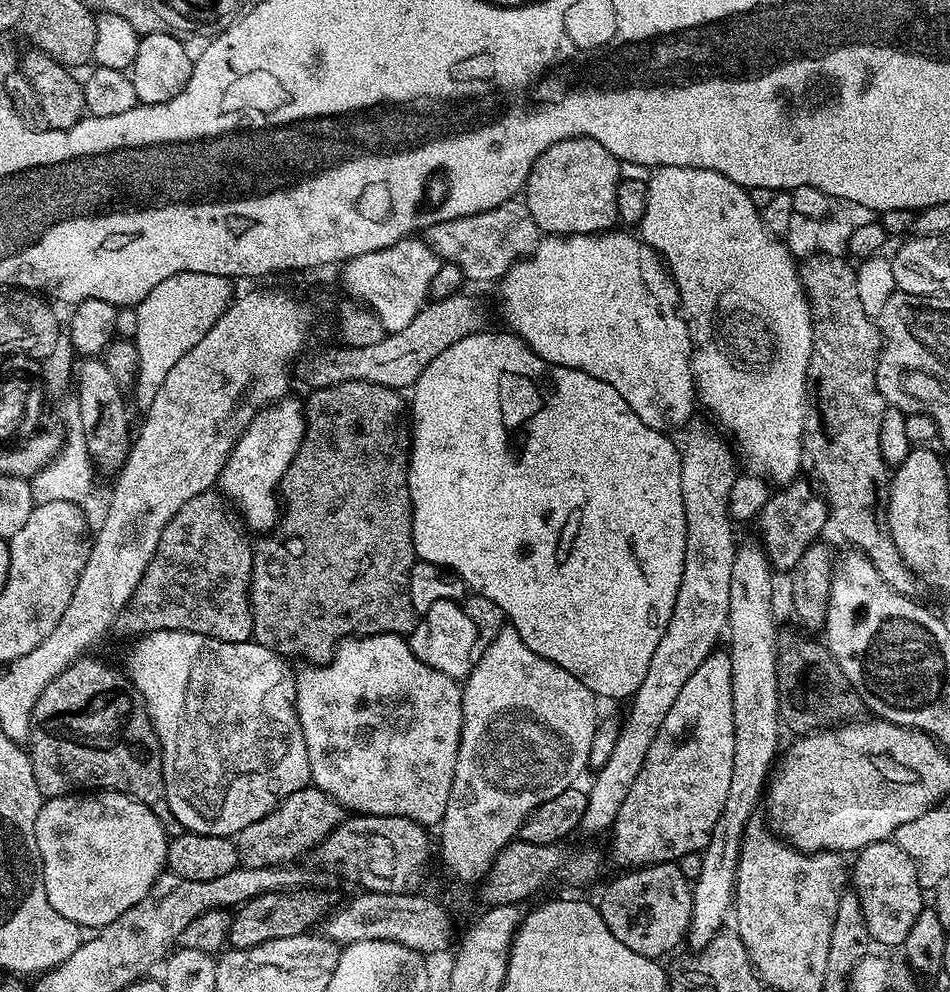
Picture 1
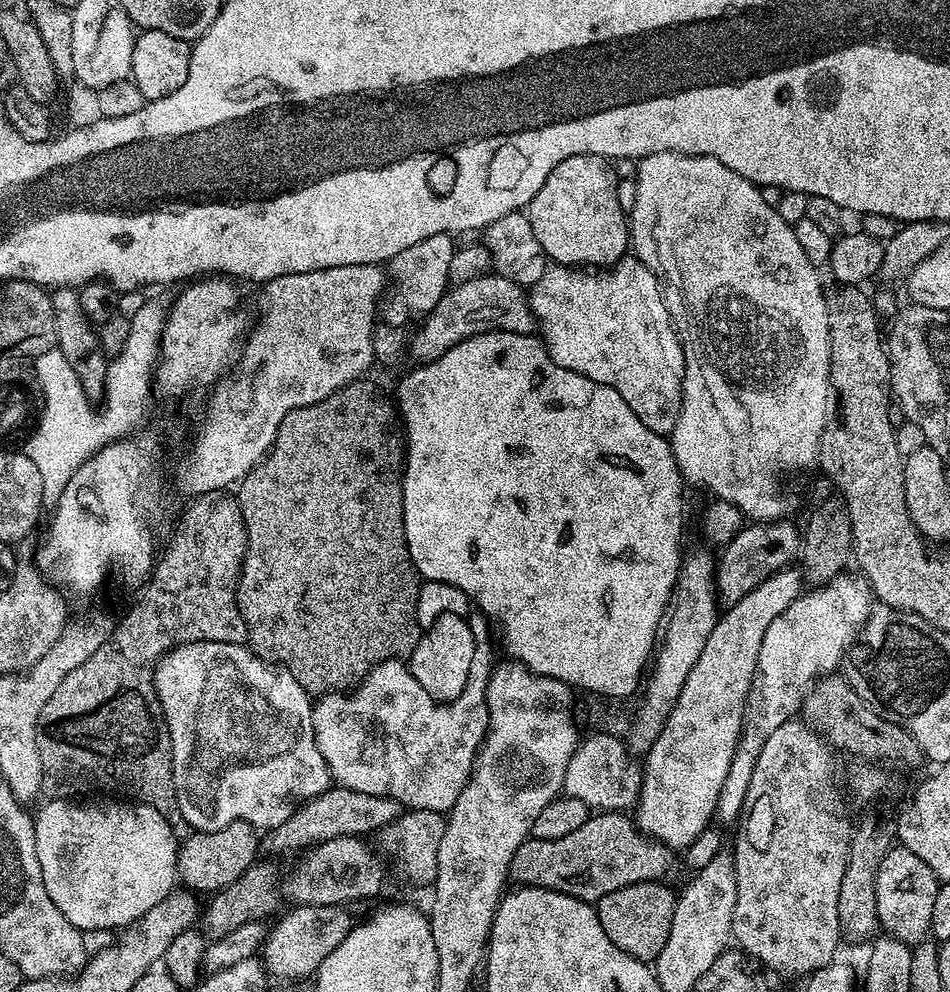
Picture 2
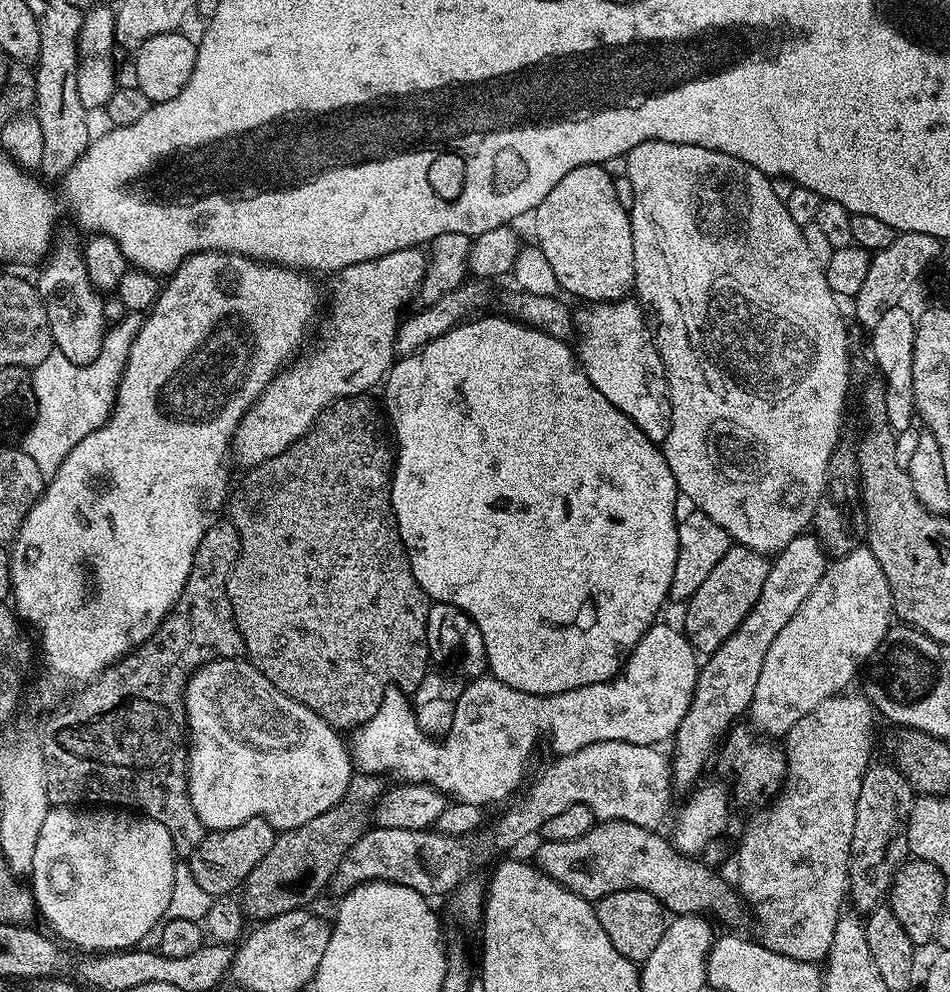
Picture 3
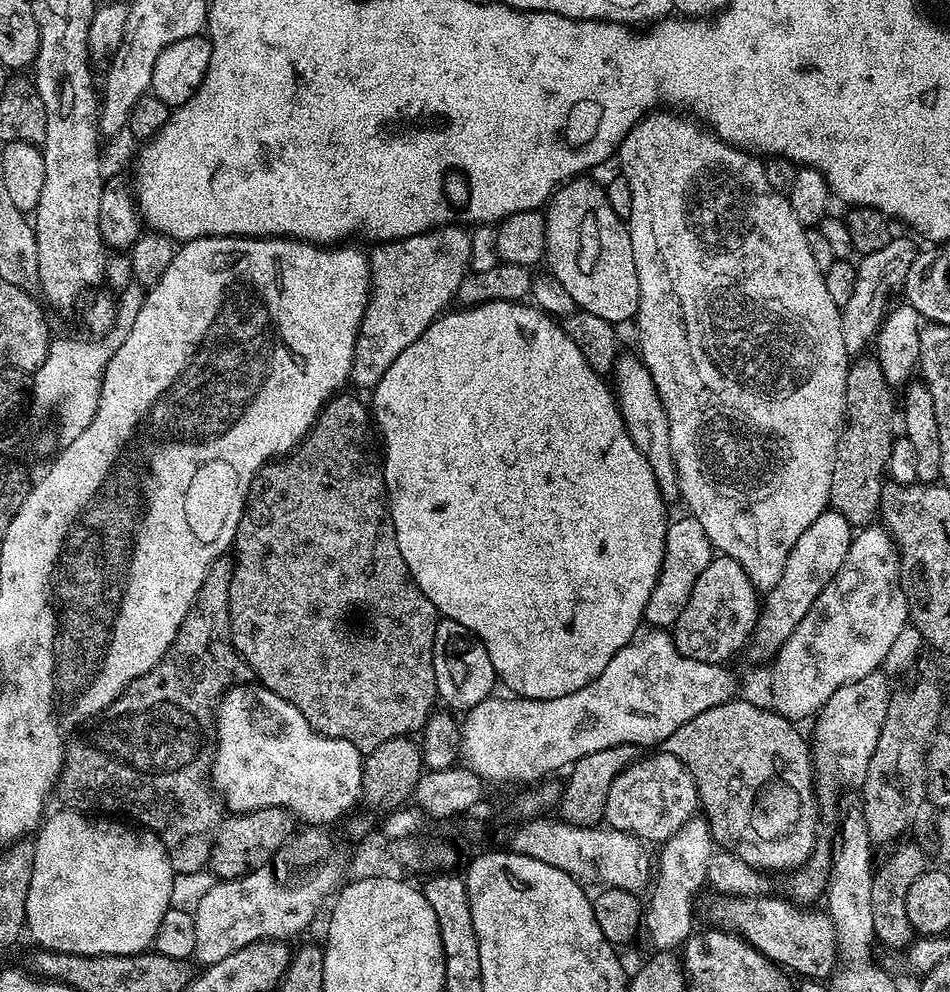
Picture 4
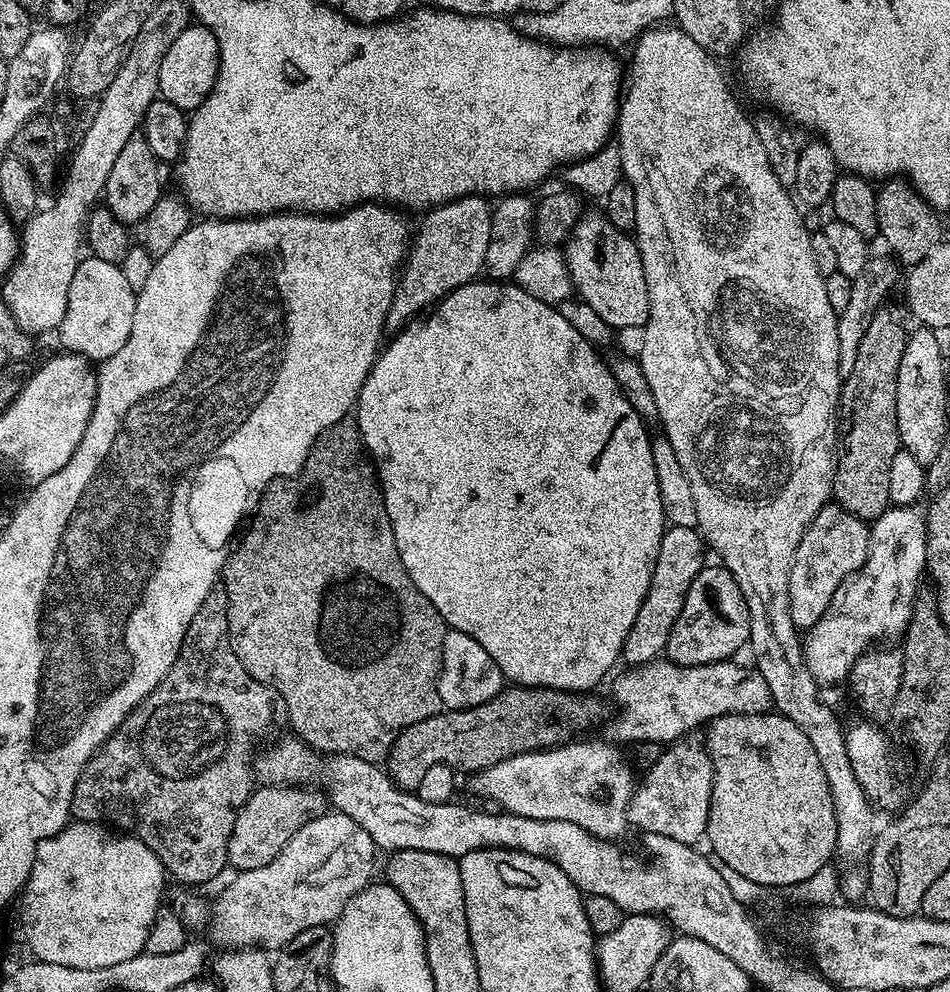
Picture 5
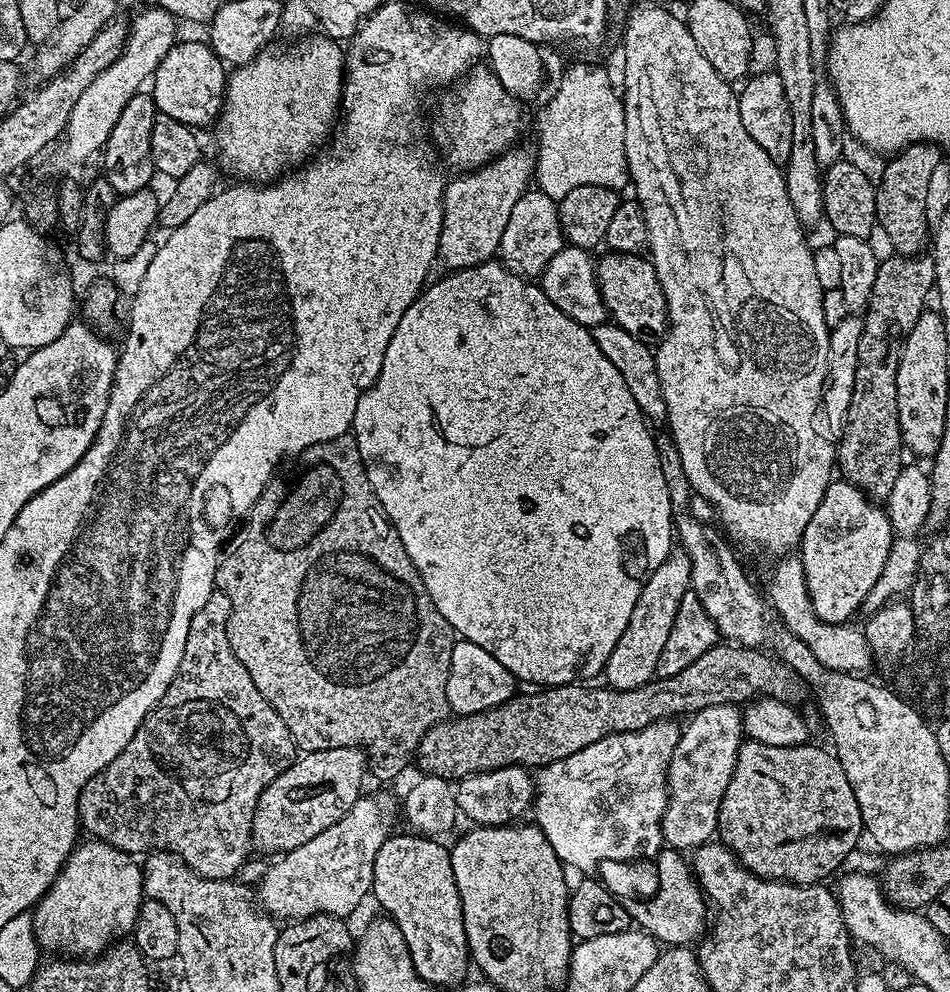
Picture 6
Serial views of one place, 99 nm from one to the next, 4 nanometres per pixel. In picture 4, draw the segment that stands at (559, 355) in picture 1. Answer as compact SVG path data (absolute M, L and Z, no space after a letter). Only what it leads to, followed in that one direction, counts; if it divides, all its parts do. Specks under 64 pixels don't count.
M624 354L617 359L614 369L615 376L614 395L619 403L620 413L625 424L628 425L628 433L634 446L638 446L638 450L642 450L642 458L646 458L646 462L650 462L650 470L654 470L660 497L665 502L679 501L680 483L674 466L674 454L670 450L670 422L666 410L662 406L662 398L658 394L654 378L650 376L650 370L644 365L644 361L640 359L639 355L627 356Z

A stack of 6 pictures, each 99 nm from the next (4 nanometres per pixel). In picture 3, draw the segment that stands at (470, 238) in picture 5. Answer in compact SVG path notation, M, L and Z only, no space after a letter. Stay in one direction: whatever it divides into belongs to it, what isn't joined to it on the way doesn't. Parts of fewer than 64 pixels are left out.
M407 248L394 250L394 254L382 254L382 258L346 266L331 277L332 301L328 304L328 321L320 332L320 345L313 352L305 351L297 355L290 366L277 372L268 383L268 389L252 403L252 407L236 428L230 452L234 460L236 456L241 469L255 468L256 465L282 454L282 450L286 450L295 440L308 433L310 426L324 408L329 408L333 402L347 396L371 393L371 388L375 384L377 387L383 381L396 356L394 342L396 331L400 329L402 317L406 312L404 307L421 291L424 271L427 268L425 253L420 248Z

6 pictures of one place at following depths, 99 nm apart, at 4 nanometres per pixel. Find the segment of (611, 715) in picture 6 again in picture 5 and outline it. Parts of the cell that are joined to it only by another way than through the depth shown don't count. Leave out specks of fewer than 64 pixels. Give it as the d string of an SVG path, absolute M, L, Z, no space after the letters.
M508 686L485 704L479 704L473 708L453 708L435 712L430 718L422 718L422 722L414 722L414 726L406 726L406 730L397 734L395 742L388 750L386 771L400 788L416 790L430 766L445 764L455 769L457 773L475 774L523 752L558 748L561 744L575 741L579 737L576 736L579 732L588 732L591 728L598 727L607 718L607 706L598 697L592 695L596 694L563 692L553 688Z

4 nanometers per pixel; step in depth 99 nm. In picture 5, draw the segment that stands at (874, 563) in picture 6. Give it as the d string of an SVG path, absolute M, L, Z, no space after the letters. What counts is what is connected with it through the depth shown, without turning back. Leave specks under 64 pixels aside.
M829 502L806 530L790 566L790 614L797 629L807 630L819 622L830 606L838 586L864 567L870 546L870 528L835 502Z

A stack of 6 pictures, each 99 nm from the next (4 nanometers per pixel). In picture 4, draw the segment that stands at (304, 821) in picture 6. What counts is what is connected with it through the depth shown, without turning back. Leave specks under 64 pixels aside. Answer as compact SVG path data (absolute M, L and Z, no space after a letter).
M263 808L253 812L237 812L221 819L220 829L214 838L210 872L216 875L215 879L217 881L233 880L234 878L242 878L259 868L269 867L276 859L277 850L284 847L293 835L294 827L292 828L292 823L294 823L292 813L287 812L284 808Z

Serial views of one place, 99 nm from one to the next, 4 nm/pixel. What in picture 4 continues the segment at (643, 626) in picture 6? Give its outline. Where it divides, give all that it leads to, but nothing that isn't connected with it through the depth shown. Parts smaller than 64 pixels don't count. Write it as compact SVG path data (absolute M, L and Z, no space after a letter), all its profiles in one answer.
M684 514L681 520L673 519L668 525L664 558L658 582L650 594L650 602L646 602L644 624L653 629L668 630L675 625L677 618L686 610L686 601L694 591L694 582L698 582L698 574L710 566L714 558L714 549L706 530L702 530L702 522L698 522L691 514Z

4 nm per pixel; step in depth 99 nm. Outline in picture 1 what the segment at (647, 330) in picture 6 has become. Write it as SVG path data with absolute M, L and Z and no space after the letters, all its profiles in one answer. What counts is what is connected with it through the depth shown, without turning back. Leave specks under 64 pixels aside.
M575 136L554 142L534 161L522 189L522 199L541 233L573 236L607 232L618 224L616 187L620 181L620 161L606 146L588 136Z

